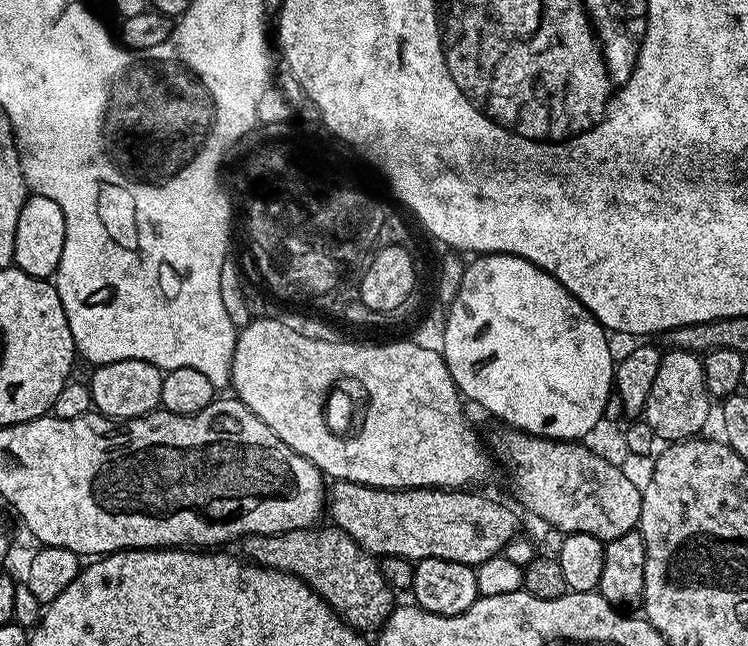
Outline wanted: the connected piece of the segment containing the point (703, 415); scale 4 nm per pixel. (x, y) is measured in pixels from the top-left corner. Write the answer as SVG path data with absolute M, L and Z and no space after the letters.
M668 350L660 357L658 374L654 374L654 386L650 386L642 420L661 441L691 440L699 437L703 433L700 431L707 426L711 403L713 401L706 390L701 357L695 352Z

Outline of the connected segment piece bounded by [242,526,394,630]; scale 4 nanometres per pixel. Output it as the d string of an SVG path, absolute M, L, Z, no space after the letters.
M324 527L243 537L243 555L253 564L289 572L306 582L350 627L379 629L394 607L394 593L386 578L382 578L379 559L340 528Z

